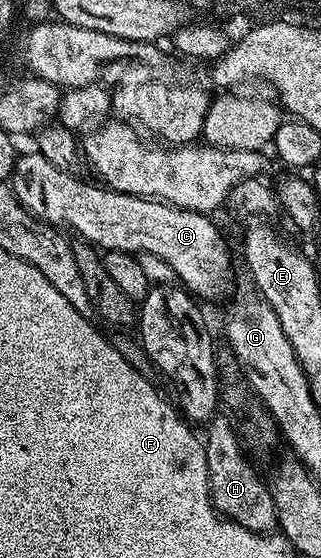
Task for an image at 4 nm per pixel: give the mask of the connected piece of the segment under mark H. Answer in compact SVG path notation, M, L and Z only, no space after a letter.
M222 413L211 416L206 424L205 446L207 449L207 468L209 469L209 489L211 504L224 519L232 519L250 531L271 533L276 530L279 518L277 505L273 505L273 493L264 476L255 472L249 460L243 459L244 444L239 444L239 435L231 424L231 419Z

